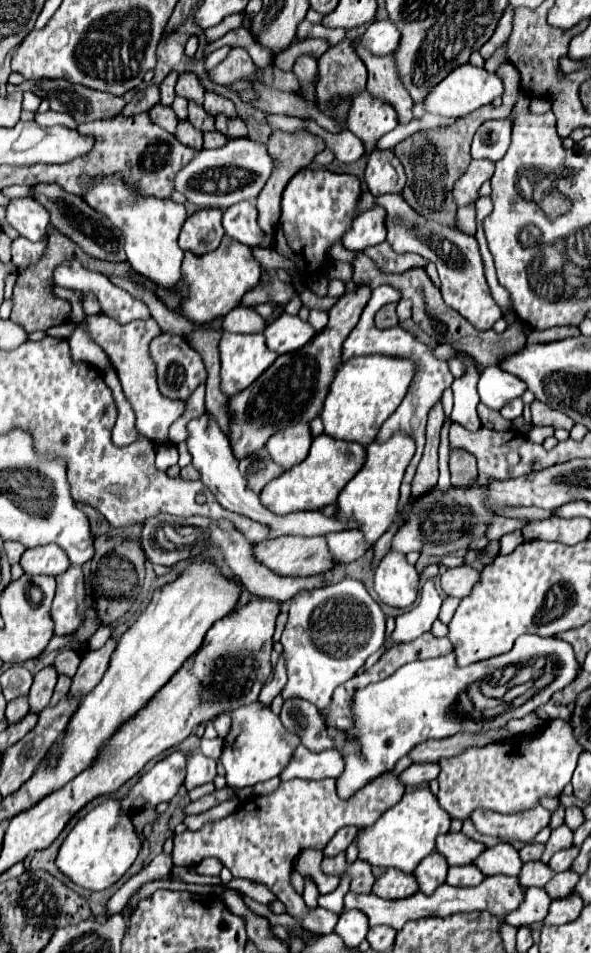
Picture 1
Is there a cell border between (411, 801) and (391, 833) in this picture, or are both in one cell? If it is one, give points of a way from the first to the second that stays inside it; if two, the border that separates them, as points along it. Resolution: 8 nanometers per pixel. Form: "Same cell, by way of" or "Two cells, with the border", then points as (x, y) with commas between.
Same cell, by way of (394, 825)

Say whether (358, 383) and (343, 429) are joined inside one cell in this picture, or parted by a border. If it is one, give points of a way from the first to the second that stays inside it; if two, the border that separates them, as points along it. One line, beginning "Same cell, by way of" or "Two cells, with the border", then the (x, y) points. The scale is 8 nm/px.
Same cell, by way of (353, 407)

